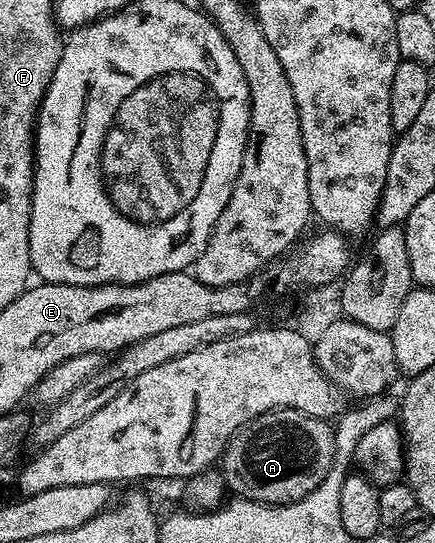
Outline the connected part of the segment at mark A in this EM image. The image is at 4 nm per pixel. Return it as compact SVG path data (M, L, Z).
M282 407L279 411L268 411L256 419L251 419L247 425L236 432L223 453L222 478L227 490L233 496L242 499L253 499L259 503L293 503L302 497L312 495L314 489L329 478L335 461L335 430L327 419L310 417L301 411Z

